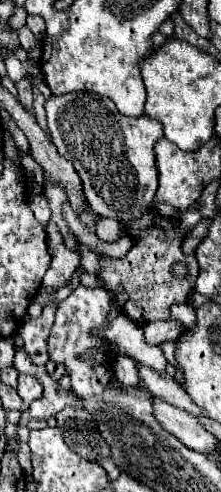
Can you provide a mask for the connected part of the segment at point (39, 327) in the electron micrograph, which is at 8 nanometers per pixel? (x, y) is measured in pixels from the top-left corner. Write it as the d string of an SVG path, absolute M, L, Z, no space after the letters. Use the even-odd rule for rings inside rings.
M56 305L44 307L44 311L38 319L26 321L20 329L24 347L36 365L48 363L48 335L50 335L52 323L54 323L54 311L56 311Z

